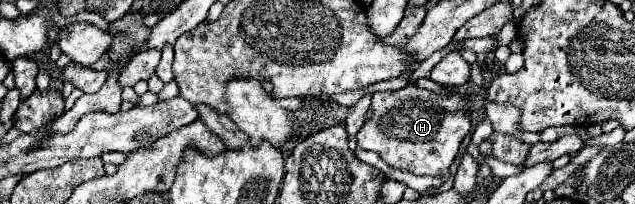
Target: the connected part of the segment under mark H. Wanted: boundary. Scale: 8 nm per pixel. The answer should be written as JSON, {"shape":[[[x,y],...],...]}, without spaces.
{"shape":[[[408,85],[398,91],[374,93],[372,107],[374,117],[366,121],[356,133],[358,147],[376,151],[390,167],[398,167],[414,175],[448,179],[450,165],[458,155],[460,143],[470,133],[470,101],[466,101],[460,93],[446,97],[416,85]]]}

